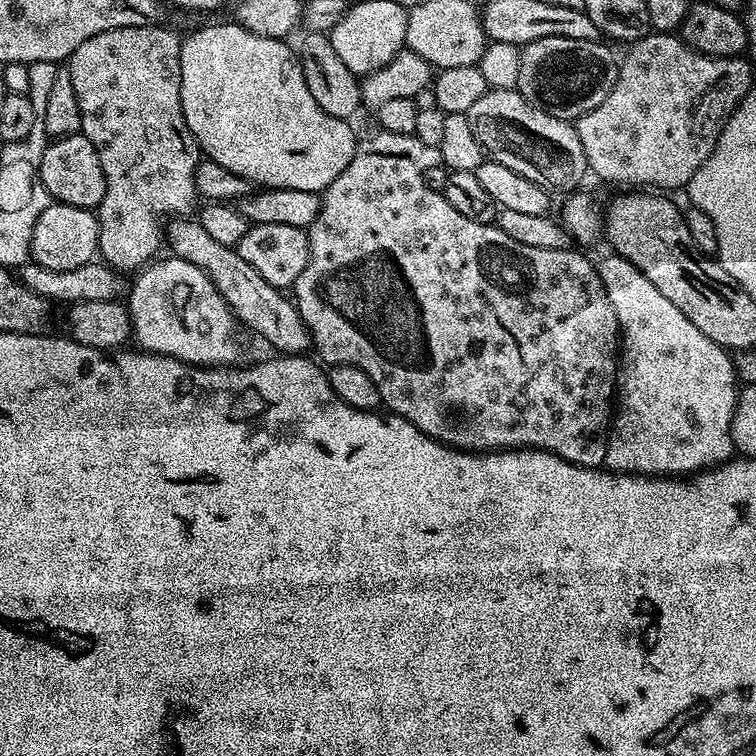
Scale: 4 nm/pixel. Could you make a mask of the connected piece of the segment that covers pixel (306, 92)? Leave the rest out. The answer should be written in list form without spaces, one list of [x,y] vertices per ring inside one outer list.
[[[235,22],[208,24],[183,37],[180,57],[182,114],[207,159],[218,162],[218,166],[226,166],[226,170],[246,178],[252,186],[318,193],[323,193],[330,182],[350,166],[358,143],[358,136],[352,133],[353,125],[326,114],[326,110],[314,102],[293,45],[291,48],[284,40],[259,36]]]

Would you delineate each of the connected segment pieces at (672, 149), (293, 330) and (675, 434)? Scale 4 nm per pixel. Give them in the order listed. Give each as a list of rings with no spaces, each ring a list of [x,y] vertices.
[[[653,31],[629,48],[632,49],[619,61],[616,81],[606,102],[574,121],[591,175],[593,172],[598,179],[612,184],[647,186],[652,190],[691,185],[702,162],[713,156],[725,119],[731,117],[740,100],[753,88],[752,68],[740,56],[707,56],[696,52],[679,35],[667,32]]]
[[[184,218],[173,223],[167,229],[166,244],[169,249],[172,247],[171,255],[175,259],[190,262],[190,266],[198,266],[198,270],[205,272],[210,278],[210,282],[214,282],[218,294],[222,294],[222,298],[230,306],[232,313],[236,315],[237,321],[243,327],[245,324],[246,327],[253,328],[270,347],[277,348],[275,350],[277,353],[285,356],[302,356],[313,347],[312,335],[308,333],[308,327],[304,325],[302,314],[296,308],[295,303],[289,297],[287,300],[284,297],[287,295],[281,289],[270,286],[270,282],[266,282],[266,278],[262,278],[262,274],[258,274],[258,270],[254,270],[254,266],[250,266],[250,262],[245,262],[242,254],[238,254],[235,248],[222,246],[222,242],[216,241],[200,224],[199,219]]]
[[[608,254],[604,261],[599,261],[600,277],[606,286],[606,294],[610,294],[610,306],[614,306],[614,314],[618,318],[622,329],[622,347],[618,353],[618,407],[610,421],[610,431],[608,433],[608,445],[606,446],[606,458],[603,467],[610,472],[619,472],[621,474],[631,474],[634,476],[664,476],[671,474],[676,478],[684,478],[689,474],[703,472],[709,468],[714,468],[722,464],[727,464],[733,459],[734,449],[732,447],[732,419],[736,409],[736,397],[738,395],[738,377],[736,374],[736,365],[733,357],[725,349],[718,347],[674,302],[669,302],[660,291],[655,288],[654,282],[646,278],[626,258],[615,254]]]

